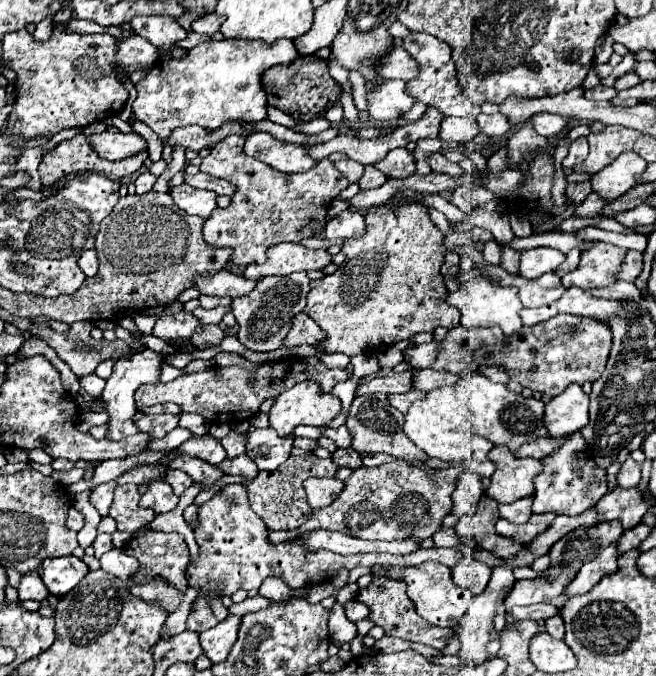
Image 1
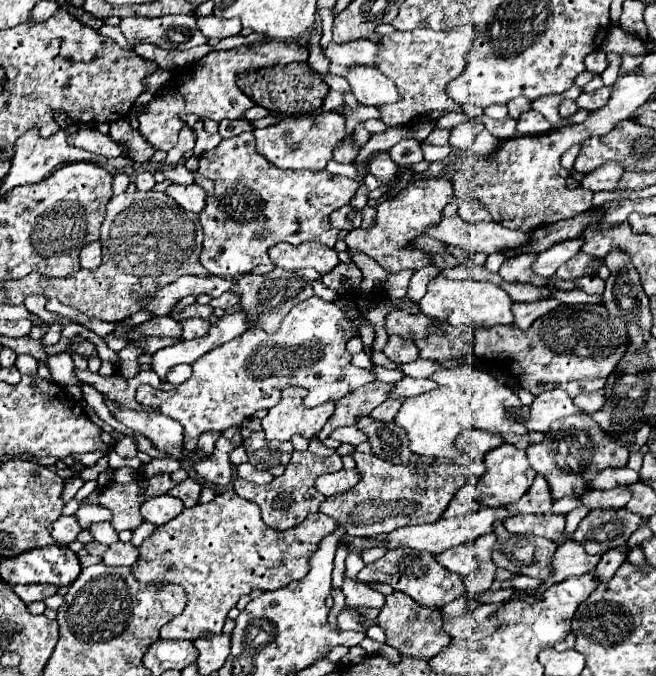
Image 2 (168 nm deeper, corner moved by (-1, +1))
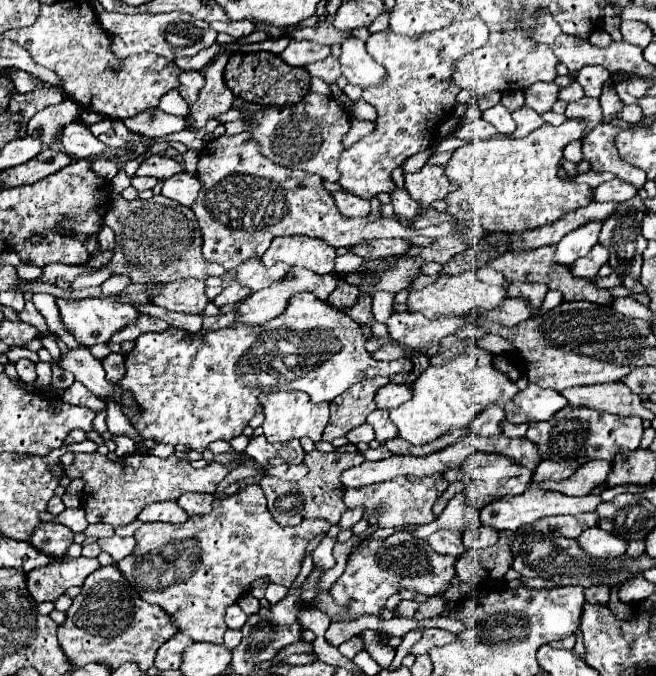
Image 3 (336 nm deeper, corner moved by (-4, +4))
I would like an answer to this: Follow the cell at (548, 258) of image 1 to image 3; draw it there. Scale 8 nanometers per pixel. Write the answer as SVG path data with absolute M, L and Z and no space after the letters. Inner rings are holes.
M590 222L588 226L582 226L580 230L572 230L572 234L566 234L558 244L554 252L556 264L572 264L576 258L590 252L590 248L598 242L600 226L596 222Z

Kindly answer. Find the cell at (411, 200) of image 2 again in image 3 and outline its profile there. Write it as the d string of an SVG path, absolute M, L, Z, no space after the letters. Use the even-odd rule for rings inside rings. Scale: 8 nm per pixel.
M424 166L416 174L406 174L406 182L410 182L410 196L420 204L420 210L428 210L434 200L448 198L454 192L454 184L444 176L442 166Z

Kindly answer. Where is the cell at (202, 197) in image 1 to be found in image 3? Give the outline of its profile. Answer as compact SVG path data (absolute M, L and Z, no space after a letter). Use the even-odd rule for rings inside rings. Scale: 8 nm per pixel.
M188 172L176 174L162 184L162 194L180 202L182 206L192 206L198 192L202 188L202 182L196 176L190 176Z

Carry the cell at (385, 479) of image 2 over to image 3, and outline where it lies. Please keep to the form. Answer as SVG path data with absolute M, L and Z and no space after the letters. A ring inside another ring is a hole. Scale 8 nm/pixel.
M432 474L432 476L422 476L422 478L406 478L398 476L394 480L386 480L380 484L364 486L364 488L346 488L344 490L344 504L346 508L358 508L364 506L364 520L368 520L370 526L378 528L398 528L404 524L428 524L432 522L434 516L434 504L436 500L446 492L448 480L444 480L442 474Z

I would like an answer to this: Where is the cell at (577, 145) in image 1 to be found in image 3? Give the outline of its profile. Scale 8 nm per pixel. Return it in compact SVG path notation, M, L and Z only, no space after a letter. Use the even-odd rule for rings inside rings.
M574 140L570 142L566 148L564 148L564 160L570 160L570 162L580 162L580 146L582 142L580 140Z

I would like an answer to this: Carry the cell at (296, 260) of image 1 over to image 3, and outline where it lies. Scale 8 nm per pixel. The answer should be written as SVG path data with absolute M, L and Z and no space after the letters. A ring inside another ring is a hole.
M286 236L272 240L262 262L268 268L276 262L286 262L288 266L308 268L316 274L330 274L334 270L334 258L336 250L320 238Z

